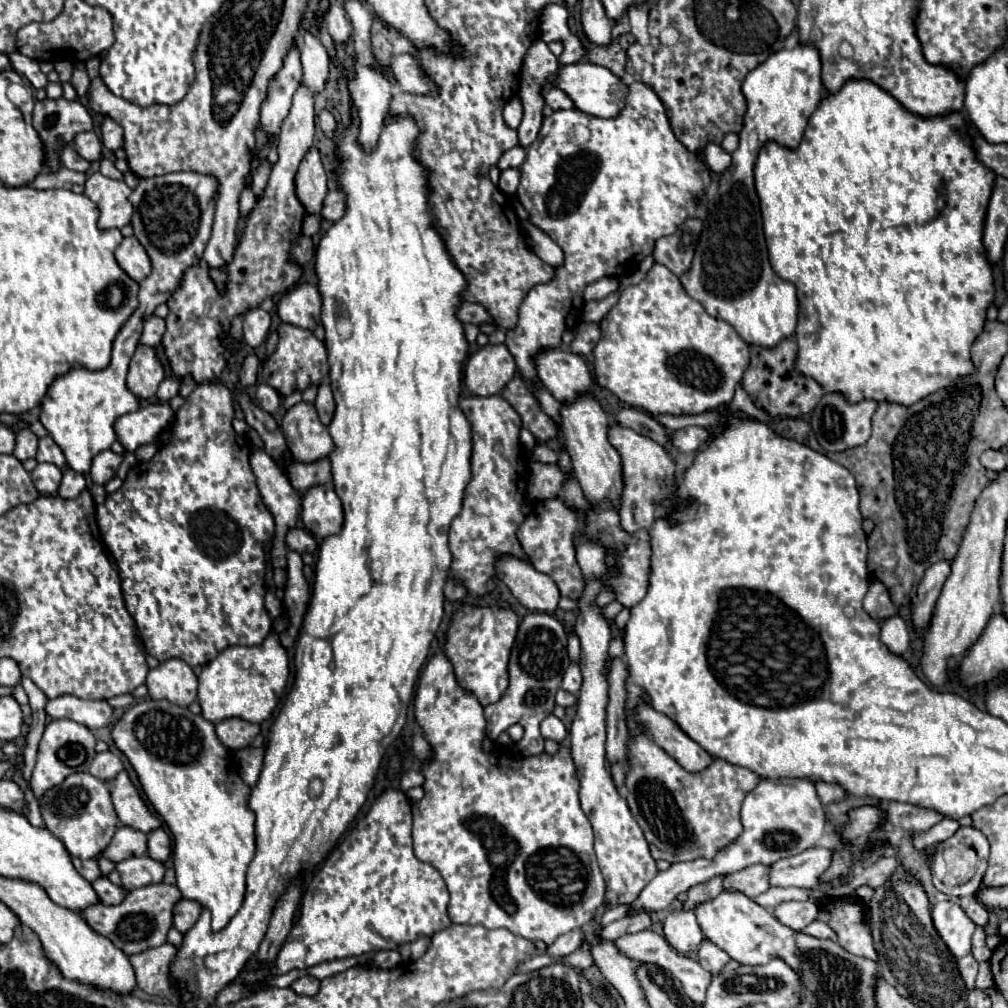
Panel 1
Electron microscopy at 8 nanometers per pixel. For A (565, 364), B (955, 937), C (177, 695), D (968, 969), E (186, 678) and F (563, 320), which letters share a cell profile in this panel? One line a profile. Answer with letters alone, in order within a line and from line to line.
A
B
C E
D
F

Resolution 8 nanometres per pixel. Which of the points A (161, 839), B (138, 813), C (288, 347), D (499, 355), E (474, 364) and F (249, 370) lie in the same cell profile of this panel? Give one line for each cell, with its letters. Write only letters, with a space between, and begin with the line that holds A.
A
B
C
D E
F

